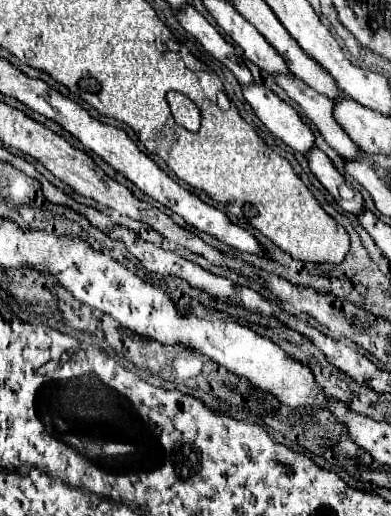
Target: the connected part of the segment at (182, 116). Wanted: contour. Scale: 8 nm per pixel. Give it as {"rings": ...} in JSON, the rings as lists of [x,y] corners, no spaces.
{"rings":[[[176,91],[168,93],[166,95],[166,101],[170,105],[170,111],[172,111],[174,121],[180,127],[184,127],[188,131],[198,131],[198,127],[200,127],[200,111],[194,105],[194,101],[190,101],[186,95],[176,93]]]}

